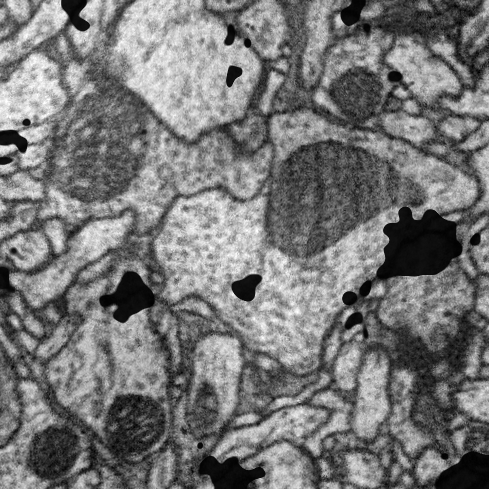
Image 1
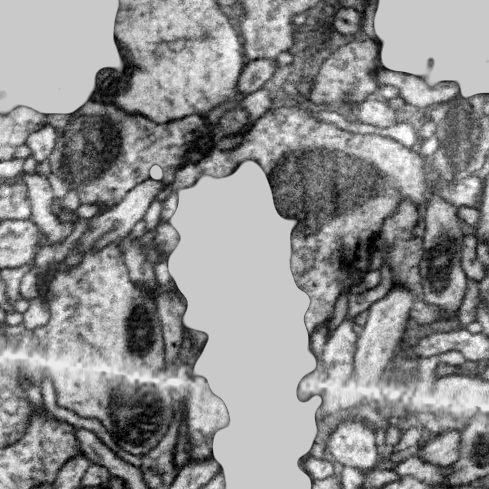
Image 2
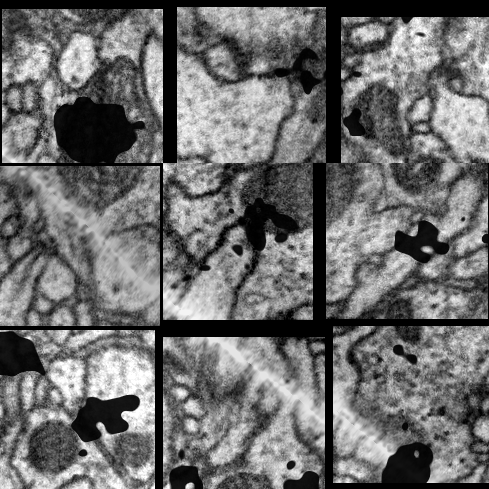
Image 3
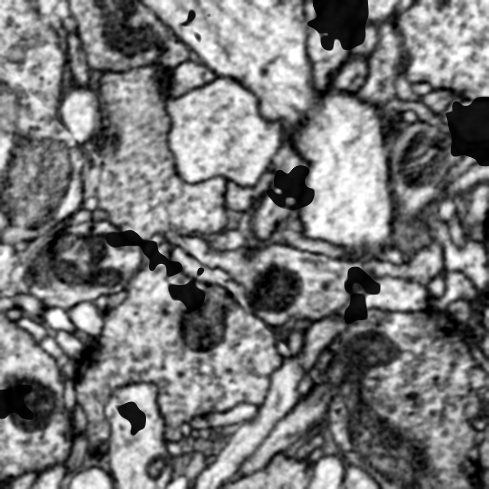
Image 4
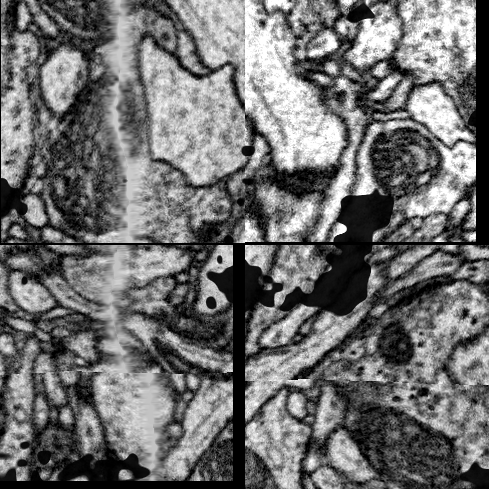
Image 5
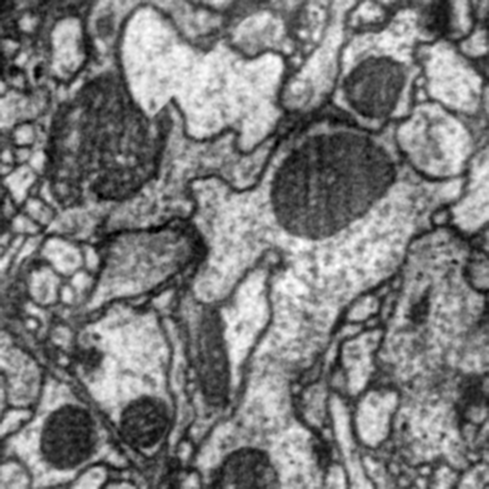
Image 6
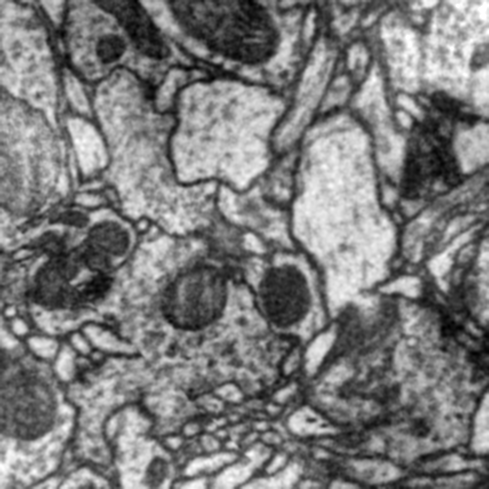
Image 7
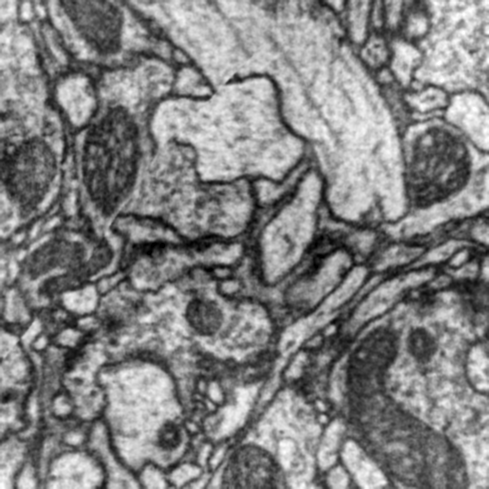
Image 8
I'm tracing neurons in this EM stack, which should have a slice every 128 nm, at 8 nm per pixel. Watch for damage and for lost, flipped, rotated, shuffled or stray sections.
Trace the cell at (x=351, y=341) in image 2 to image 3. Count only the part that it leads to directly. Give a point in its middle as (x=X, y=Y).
(x=342, y=376)

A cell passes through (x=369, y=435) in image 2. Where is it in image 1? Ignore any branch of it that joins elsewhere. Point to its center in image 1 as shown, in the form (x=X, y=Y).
(x=362, y=468)

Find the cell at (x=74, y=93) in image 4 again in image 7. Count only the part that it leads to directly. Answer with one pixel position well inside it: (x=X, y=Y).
(x=91, y=151)

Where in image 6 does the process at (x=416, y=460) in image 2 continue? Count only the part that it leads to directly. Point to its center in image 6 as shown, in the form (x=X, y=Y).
(x=473, y=481)

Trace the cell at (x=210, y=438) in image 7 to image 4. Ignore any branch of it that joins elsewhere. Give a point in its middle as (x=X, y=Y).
(x=198, y=464)

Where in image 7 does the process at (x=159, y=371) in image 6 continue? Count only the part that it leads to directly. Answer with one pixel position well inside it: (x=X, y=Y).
(x=146, y=473)

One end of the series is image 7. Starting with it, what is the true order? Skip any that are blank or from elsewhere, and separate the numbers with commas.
7, 4, 8, 5, 3, 6, 1, 2

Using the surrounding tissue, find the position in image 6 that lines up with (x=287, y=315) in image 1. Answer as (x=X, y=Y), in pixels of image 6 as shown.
(x=303, y=293)

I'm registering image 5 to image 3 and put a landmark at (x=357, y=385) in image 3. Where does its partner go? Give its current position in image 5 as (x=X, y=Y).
(x=358, y=391)

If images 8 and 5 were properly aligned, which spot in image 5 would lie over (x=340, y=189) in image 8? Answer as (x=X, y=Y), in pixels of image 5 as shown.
(x=293, y=184)

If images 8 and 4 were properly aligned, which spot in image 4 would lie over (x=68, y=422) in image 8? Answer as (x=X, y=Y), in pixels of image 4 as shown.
(x=85, y=444)

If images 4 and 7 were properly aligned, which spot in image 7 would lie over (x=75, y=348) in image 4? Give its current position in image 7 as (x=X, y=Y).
(x=72, y=352)

